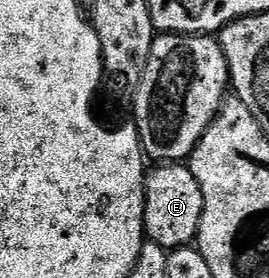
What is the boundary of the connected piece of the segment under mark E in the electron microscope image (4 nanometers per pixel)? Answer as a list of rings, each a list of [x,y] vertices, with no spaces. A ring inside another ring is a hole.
[[[184,162],[157,165],[145,176],[145,233],[148,242],[158,243],[160,247],[188,247],[199,233],[199,221],[203,217],[203,189],[199,189],[199,181],[190,173]]]

